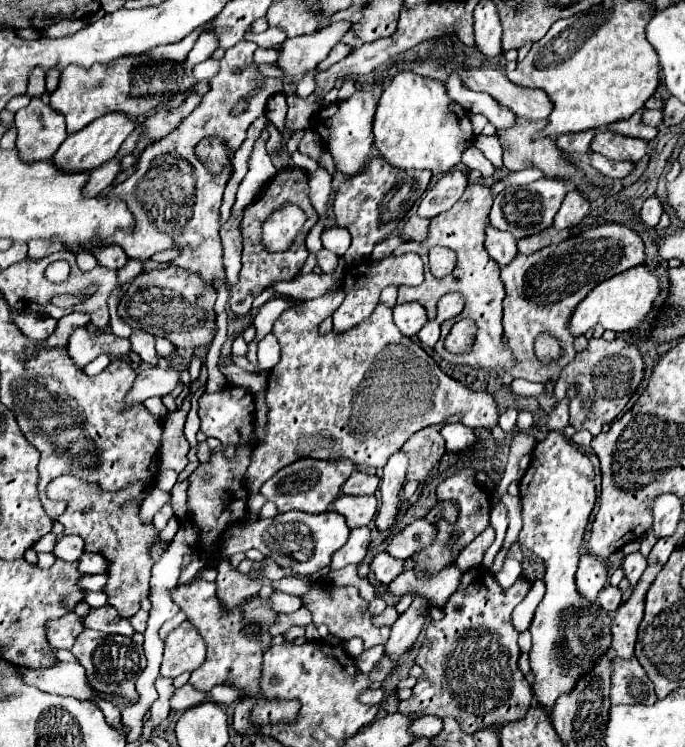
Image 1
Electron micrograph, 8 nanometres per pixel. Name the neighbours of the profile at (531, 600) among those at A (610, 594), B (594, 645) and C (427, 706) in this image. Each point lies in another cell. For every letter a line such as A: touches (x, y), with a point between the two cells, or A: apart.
A: apart
B: touches (534, 612)
C: touches (517, 605)

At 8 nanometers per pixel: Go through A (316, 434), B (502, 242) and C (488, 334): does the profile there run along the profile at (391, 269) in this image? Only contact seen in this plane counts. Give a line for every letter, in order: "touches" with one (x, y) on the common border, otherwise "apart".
A: touches (358, 324)
B: apart
C: touches (422, 263)

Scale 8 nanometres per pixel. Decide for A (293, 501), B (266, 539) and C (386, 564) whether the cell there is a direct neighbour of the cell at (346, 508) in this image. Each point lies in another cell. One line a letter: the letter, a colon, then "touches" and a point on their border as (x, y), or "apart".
A: touches (333, 501)
B: touches (343, 516)
C: apart

